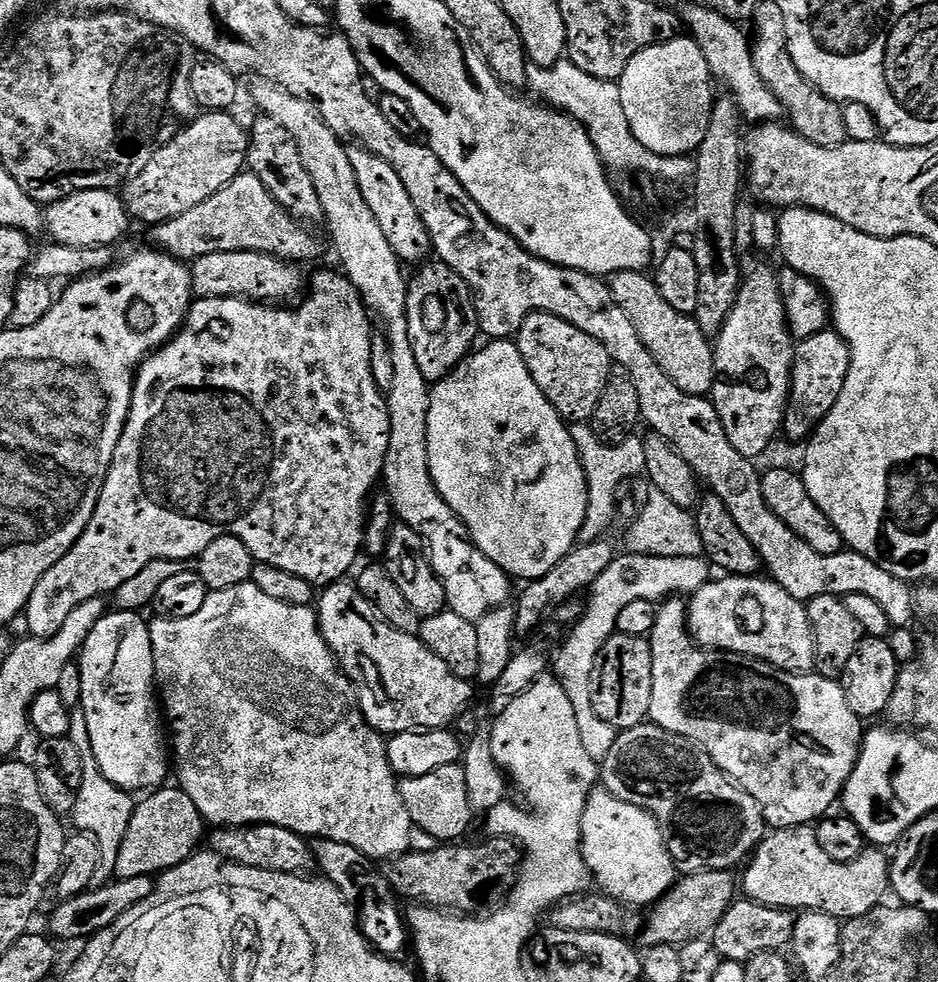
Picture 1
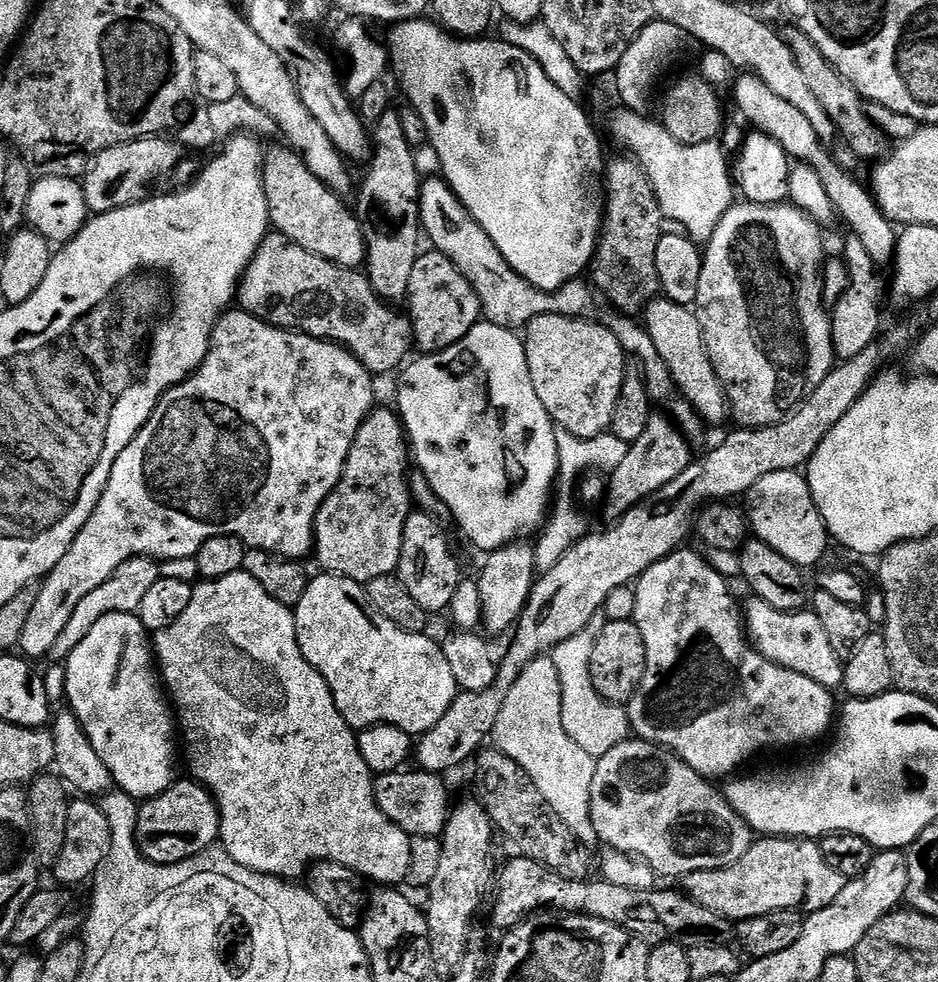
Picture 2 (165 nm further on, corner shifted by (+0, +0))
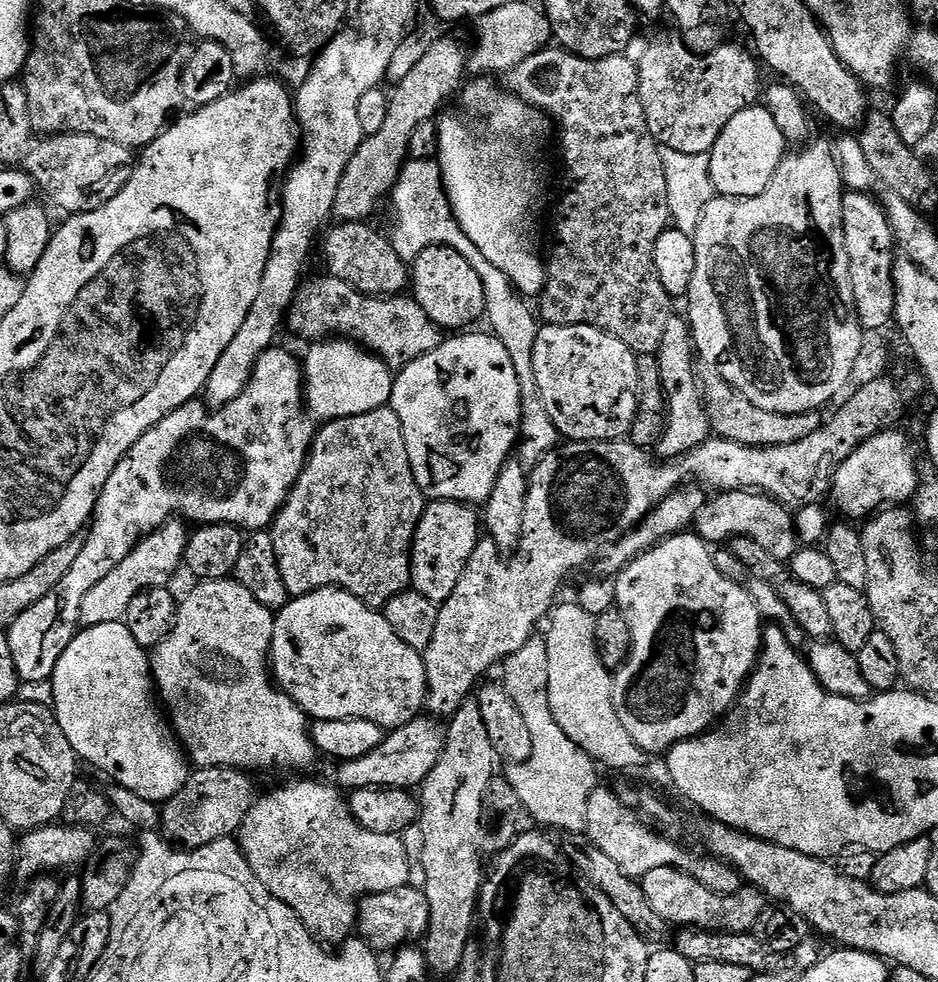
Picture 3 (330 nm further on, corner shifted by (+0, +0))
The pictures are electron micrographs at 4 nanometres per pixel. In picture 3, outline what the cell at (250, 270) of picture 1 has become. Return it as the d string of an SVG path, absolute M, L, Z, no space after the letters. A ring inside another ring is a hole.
M329 274L301 283L288 308L286 328L307 342L347 338L375 352L393 370L410 366L410 362L430 354L442 342L442 330L411 295L371 296Z

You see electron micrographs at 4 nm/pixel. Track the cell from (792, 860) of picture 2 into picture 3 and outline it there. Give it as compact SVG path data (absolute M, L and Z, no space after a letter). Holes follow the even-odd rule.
M659 868L650 870L642 877L644 893L651 908L666 922L680 928L705 928L711 932L752 932L758 918L766 907L763 892L751 886L741 887L739 892L723 896L710 890L698 878L679 868Z

